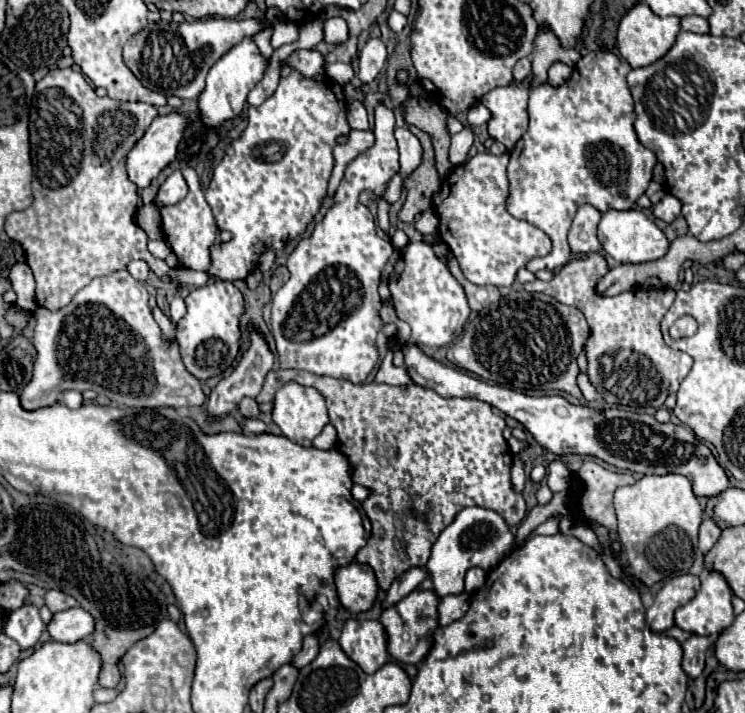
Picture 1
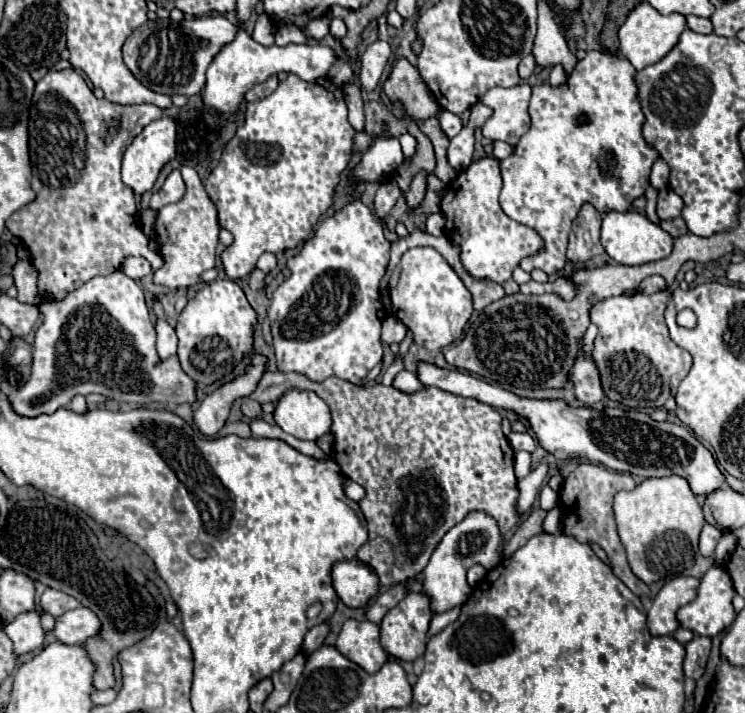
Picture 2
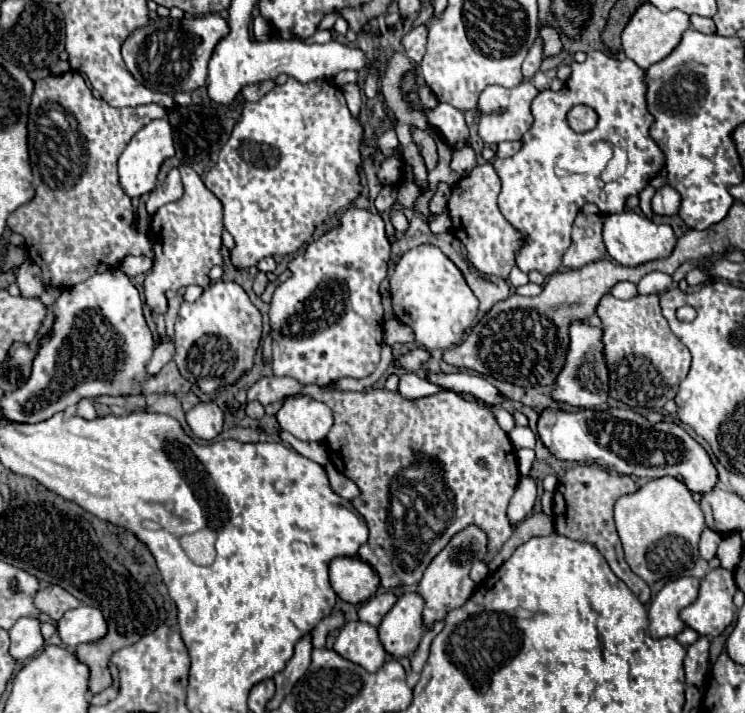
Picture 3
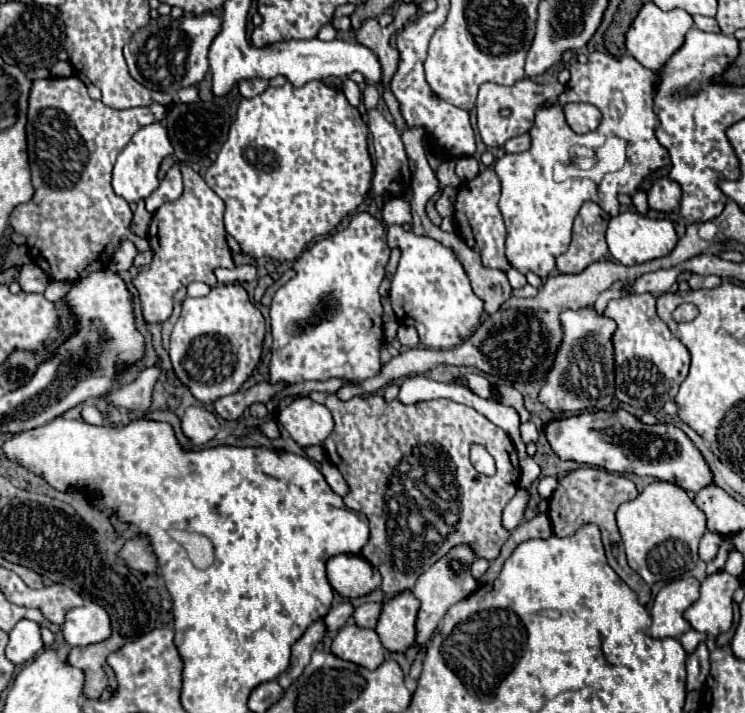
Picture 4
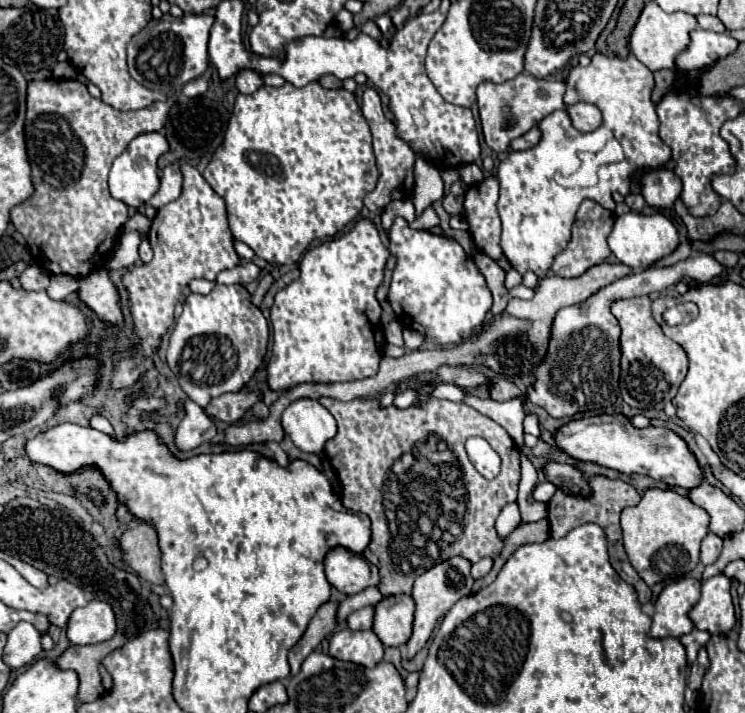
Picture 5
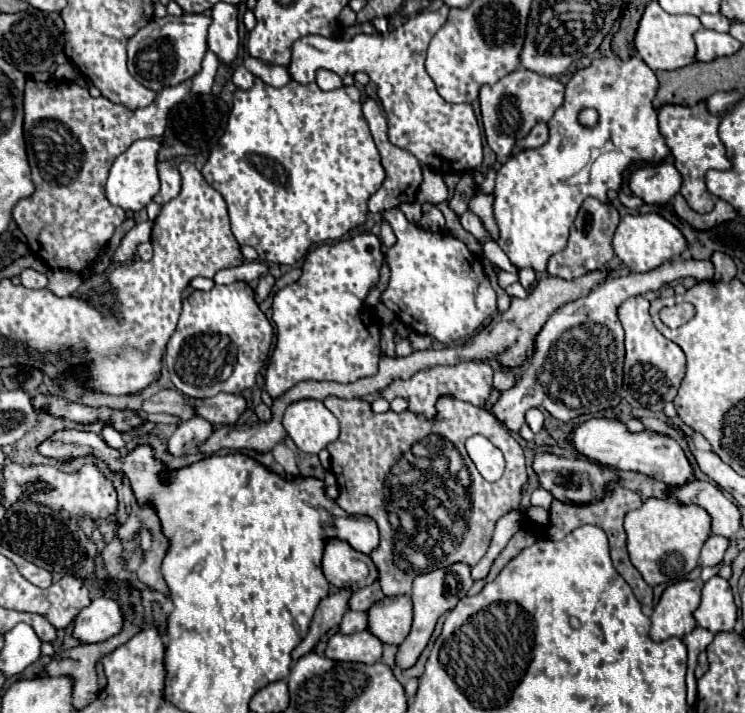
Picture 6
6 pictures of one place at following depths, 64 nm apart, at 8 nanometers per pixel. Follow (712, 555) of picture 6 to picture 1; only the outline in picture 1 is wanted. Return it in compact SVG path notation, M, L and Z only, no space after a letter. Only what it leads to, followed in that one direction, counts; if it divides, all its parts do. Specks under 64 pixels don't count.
M704 518L702 524L700 524L700 550L708 552L716 544L716 540L720 538L720 532L722 530L714 520Z

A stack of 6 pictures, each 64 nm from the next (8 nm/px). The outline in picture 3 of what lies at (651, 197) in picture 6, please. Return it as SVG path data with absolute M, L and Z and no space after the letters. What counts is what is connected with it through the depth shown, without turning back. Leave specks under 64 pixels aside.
M664 184L656 190L656 196L652 198L652 208L660 216L674 216L680 210L680 194L676 194L672 186Z

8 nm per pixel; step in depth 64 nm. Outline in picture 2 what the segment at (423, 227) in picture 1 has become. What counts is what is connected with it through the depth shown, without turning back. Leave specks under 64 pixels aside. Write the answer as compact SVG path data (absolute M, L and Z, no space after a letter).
M428 214L426 216L426 224L424 224L424 230L432 236L440 236L442 234L442 228L444 228L444 216L442 214Z

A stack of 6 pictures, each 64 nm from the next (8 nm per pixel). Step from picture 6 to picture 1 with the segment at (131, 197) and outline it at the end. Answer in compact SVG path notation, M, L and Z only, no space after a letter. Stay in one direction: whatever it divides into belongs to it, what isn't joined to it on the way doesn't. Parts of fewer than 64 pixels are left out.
M170 112L166 116L156 116L152 120L142 140L128 154L128 164L126 164L128 176L138 188L146 188L162 172L162 168L166 168L170 162L176 160L176 152L178 152L178 144L182 142L184 128L186 128L186 116L180 112Z

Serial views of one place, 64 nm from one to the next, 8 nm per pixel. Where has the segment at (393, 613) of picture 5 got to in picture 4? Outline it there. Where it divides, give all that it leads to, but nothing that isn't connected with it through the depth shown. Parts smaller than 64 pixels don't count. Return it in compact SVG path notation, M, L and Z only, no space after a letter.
M402 592L384 604L376 632L390 652L406 652L416 642L416 618L420 600L412 592Z

